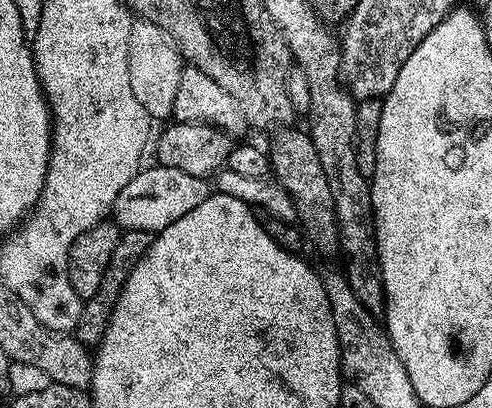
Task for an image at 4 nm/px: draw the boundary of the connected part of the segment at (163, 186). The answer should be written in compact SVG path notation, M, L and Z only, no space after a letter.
M151 164L152 167L143 167L138 174L120 191L112 210L113 220L119 230L135 229L151 235L157 235L167 229L176 219L184 219L188 211L193 211L208 199L212 192L212 185L205 177L188 175L188 171L176 171L176 167Z

